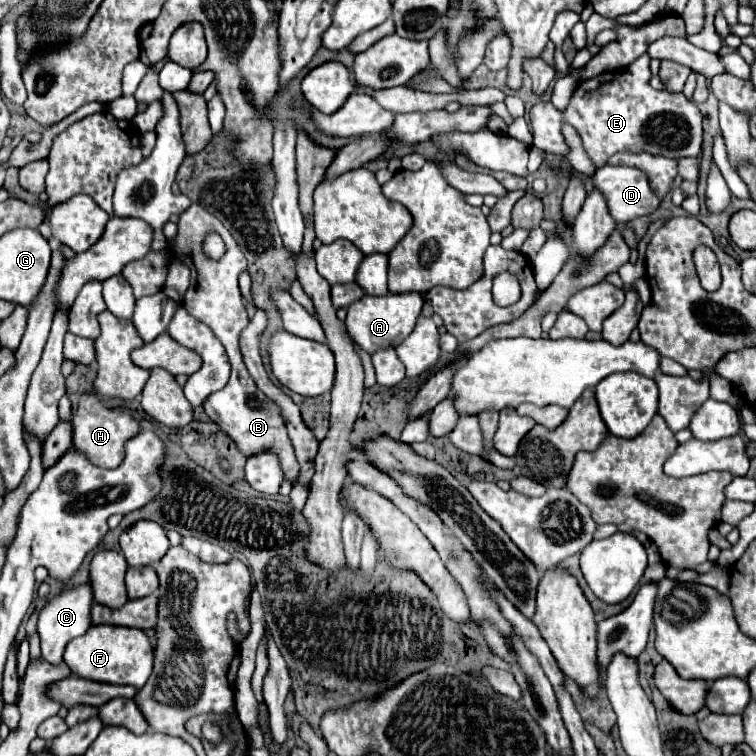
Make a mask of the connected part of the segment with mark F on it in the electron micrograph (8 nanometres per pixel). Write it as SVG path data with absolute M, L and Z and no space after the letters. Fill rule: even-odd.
M100 624L100 626L92 626L84 636L70 640L66 644L64 662L68 664L72 674L80 678L108 682L108 684L130 684L134 688L142 688L152 674L154 650L144 630Z

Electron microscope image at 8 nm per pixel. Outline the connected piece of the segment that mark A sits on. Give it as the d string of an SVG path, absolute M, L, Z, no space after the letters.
M416 292L408 294L386 294L386 296L364 296L356 304L348 306L348 316L346 316L346 328L350 336L360 344L362 350L366 352L376 352L378 348L394 348L400 344L416 324L416 318L420 316L422 310L422 296Z

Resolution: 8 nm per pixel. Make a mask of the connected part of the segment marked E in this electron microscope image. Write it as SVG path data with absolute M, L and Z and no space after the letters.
M644 54L640 58L636 58L630 66L626 66L624 70L610 70L610 72L602 72L596 78L584 80L578 84L566 112L558 112L552 102L540 102L530 110L530 122L532 122L532 130L534 130L534 146L552 154L568 154L568 146L564 142L562 136L562 122L572 124L582 142L584 148L588 152L588 156L592 158L592 162L600 168L608 162L608 158L616 152L622 150L630 150L630 152L650 152L650 154L662 154L666 158L686 158L686 156L698 156L702 150L702 114L696 108L694 102L686 100L686 96L682 94L668 94L662 90L654 90L648 80L650 80L650 56Z

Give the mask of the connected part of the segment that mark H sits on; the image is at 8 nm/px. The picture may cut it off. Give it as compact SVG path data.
M82 394L78 400L78 412L72 416L72 448L88 456L98 468L118 468L124 460L124 444L140 430L140 422L130 414L118 408L108 408L96 394Z

